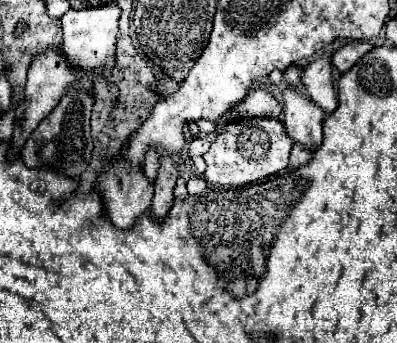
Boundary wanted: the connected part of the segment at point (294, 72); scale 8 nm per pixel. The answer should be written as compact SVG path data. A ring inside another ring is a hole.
M292 66L292 68L288 68L288 70L284 72L284 82L286 82L286 86L296 88L298 92L302 90L302 86L300 86L300 70L302 70L302 68Z

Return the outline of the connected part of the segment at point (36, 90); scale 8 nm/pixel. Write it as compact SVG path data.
M46 50L44 54L38 54L28 70L28 82L24 88L24 98L16 106L16 122L14 122L14 134L12 134L12 146L8 152L8 160L16 158L16 154L22 150L26 144L28 136L34 132L34 128L52 112L52 108L60 102L60 98L66 92L66 86L76 80L76 72L72 72L70 64L64 60L60 50Z

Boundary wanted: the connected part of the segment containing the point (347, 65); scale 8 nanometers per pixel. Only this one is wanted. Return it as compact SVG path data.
M348 42L332 54L332 66L336 66L338 72L348 72L368 50L372 50L370 42Z

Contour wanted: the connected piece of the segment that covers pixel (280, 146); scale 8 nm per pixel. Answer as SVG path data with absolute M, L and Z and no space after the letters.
M238 118L216 134L210 150L202 156L206 160L204 178L214 186L244 186L282 172L288 166L288 154L294 146L284 132L280 118Z

